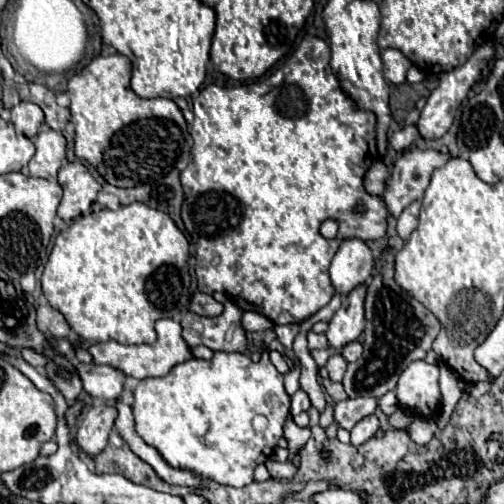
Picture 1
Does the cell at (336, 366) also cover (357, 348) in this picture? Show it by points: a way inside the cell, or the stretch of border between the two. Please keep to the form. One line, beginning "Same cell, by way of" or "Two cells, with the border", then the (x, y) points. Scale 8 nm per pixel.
Two cells, with the border (340, 351), (342, 357), (344, 357), (344, 359), (346, 359), (347, 362), (349, 362)

